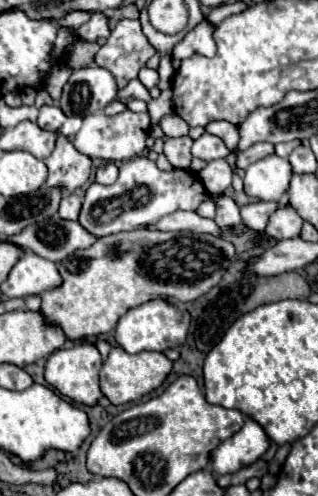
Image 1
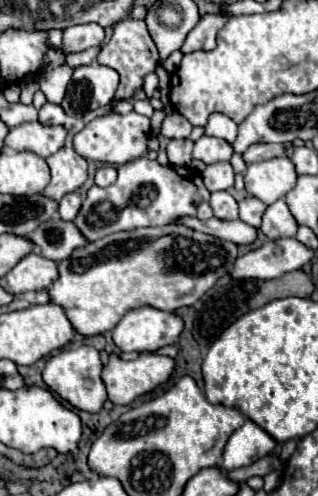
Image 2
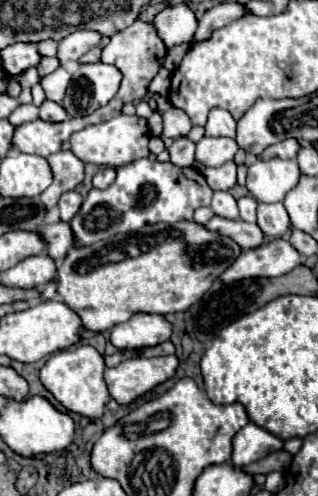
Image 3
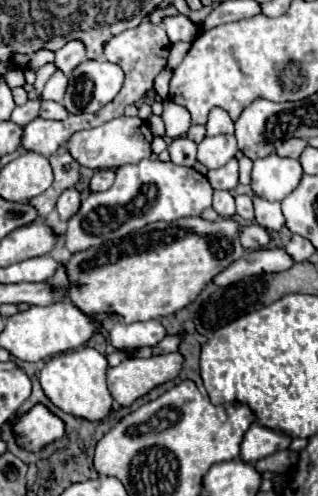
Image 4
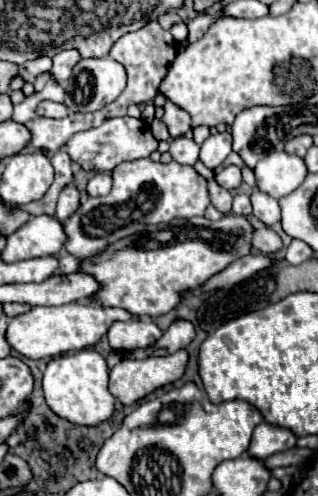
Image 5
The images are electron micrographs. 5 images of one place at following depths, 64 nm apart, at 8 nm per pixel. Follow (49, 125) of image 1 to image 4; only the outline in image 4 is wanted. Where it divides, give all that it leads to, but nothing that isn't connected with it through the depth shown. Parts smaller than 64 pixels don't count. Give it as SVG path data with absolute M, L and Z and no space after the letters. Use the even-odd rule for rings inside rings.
M42 100L40 104L40 118L46 120L64 120L68 116L66 108L58 102L50 102L50 100Z

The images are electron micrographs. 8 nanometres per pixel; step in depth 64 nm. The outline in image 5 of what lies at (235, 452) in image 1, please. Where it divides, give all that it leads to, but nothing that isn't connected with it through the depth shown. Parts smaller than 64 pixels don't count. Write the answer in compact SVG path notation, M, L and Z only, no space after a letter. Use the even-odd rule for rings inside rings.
M260 422L252 432L248 454L256 460L264 460L276 452L290 450L294 446L296 446L296 436L290 430Z

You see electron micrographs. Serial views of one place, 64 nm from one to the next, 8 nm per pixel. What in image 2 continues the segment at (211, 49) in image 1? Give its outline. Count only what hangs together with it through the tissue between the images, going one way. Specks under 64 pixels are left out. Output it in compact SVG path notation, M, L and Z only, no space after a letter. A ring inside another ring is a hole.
M206 14L200 18L200 22L194 26L194 30L190 30L190 34L186 36L186 42L182 44L180 52L188 54L188 52L196 52L196 50L212 50L216 48L216 42L212 42L216 38L216 32L226 24L226 16L220 14Z

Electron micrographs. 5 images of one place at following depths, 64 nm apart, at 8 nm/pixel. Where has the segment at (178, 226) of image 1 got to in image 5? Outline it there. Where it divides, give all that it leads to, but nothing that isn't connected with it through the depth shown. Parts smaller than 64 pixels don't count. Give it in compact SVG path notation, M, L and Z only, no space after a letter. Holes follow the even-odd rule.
M256 226L252 232L252 250L254 248L262 254L276 254L282 248L282 240L272 228Z

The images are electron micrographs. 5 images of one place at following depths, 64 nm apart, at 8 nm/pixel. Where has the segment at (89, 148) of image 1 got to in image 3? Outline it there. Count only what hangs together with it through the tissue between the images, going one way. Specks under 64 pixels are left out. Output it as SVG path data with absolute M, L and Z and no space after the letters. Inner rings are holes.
M120 114L112 120L100 122L100 124L90 124L88 128L82 128L80 132L74 132L70 138L72 152L82 160L82 162L92 162L100 166L110 166L118 168L124 164L130 164L138 158L146 158L150 154L148 150L148 140L150 140L150 128L146 118L140 116L126 116Z

